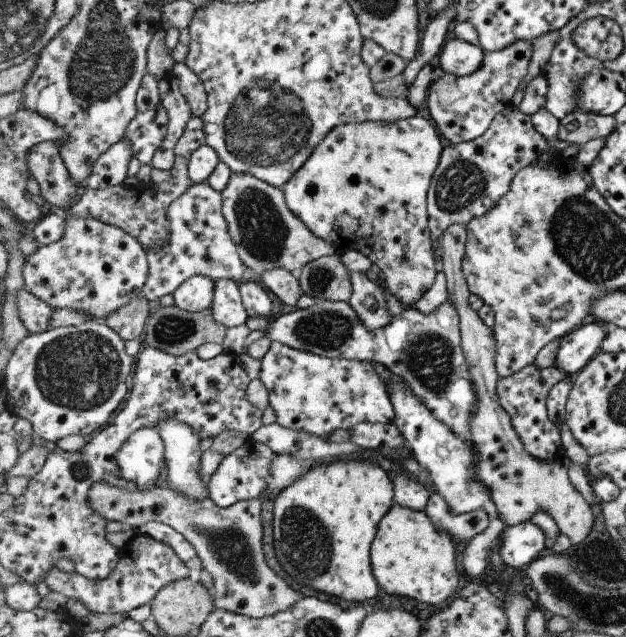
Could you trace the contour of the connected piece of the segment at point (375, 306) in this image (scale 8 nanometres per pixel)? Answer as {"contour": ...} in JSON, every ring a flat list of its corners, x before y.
{"contour":[[350,271,353,282,353,296,350,303,365,326,375,332,380,328,389,326,395,316,389,310,387,295,378,283,360,272]]}

